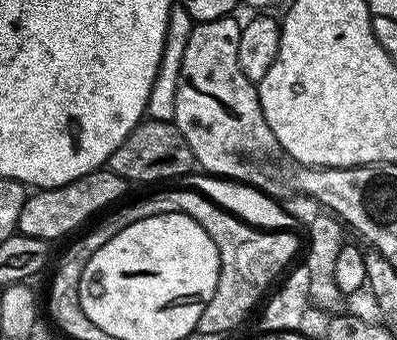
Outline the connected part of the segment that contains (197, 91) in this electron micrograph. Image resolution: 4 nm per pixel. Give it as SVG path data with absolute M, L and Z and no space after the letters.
M234 16L217 18L197 23L192 28L192 36L188 36L188 48L184 48L184 60L180 64L173 123L184 136L184 140L188 140L188 148L192 148L195 163L207 175L233 179L254 186L266 195L278 196L282 190L282 182L272 167L261 162L261 158L278 150L278 141L276 136L272 136L272 128L268 128L268 120L264 120L264 108L260 108L257 85L248 80L248 76L244 76L240 68L238 53L243 23L236 19Z

